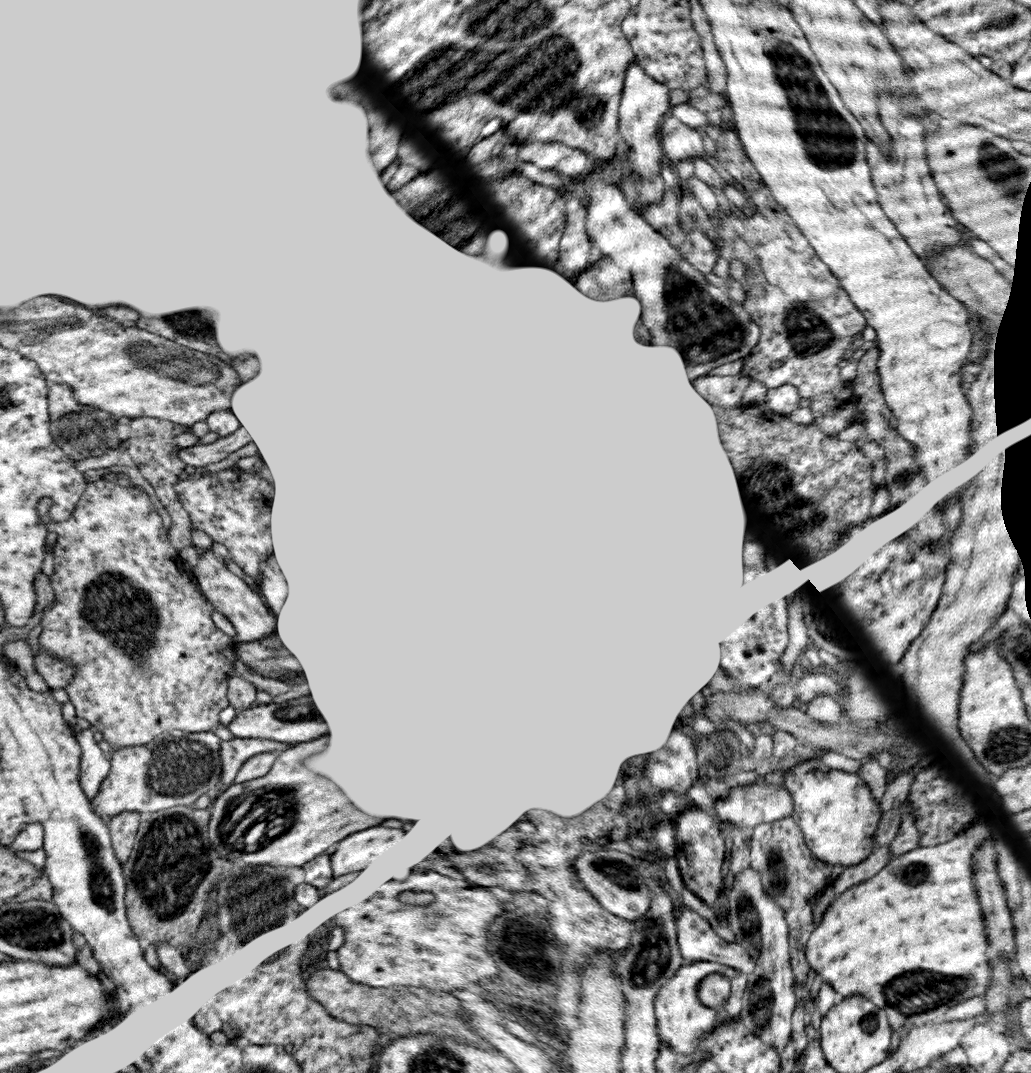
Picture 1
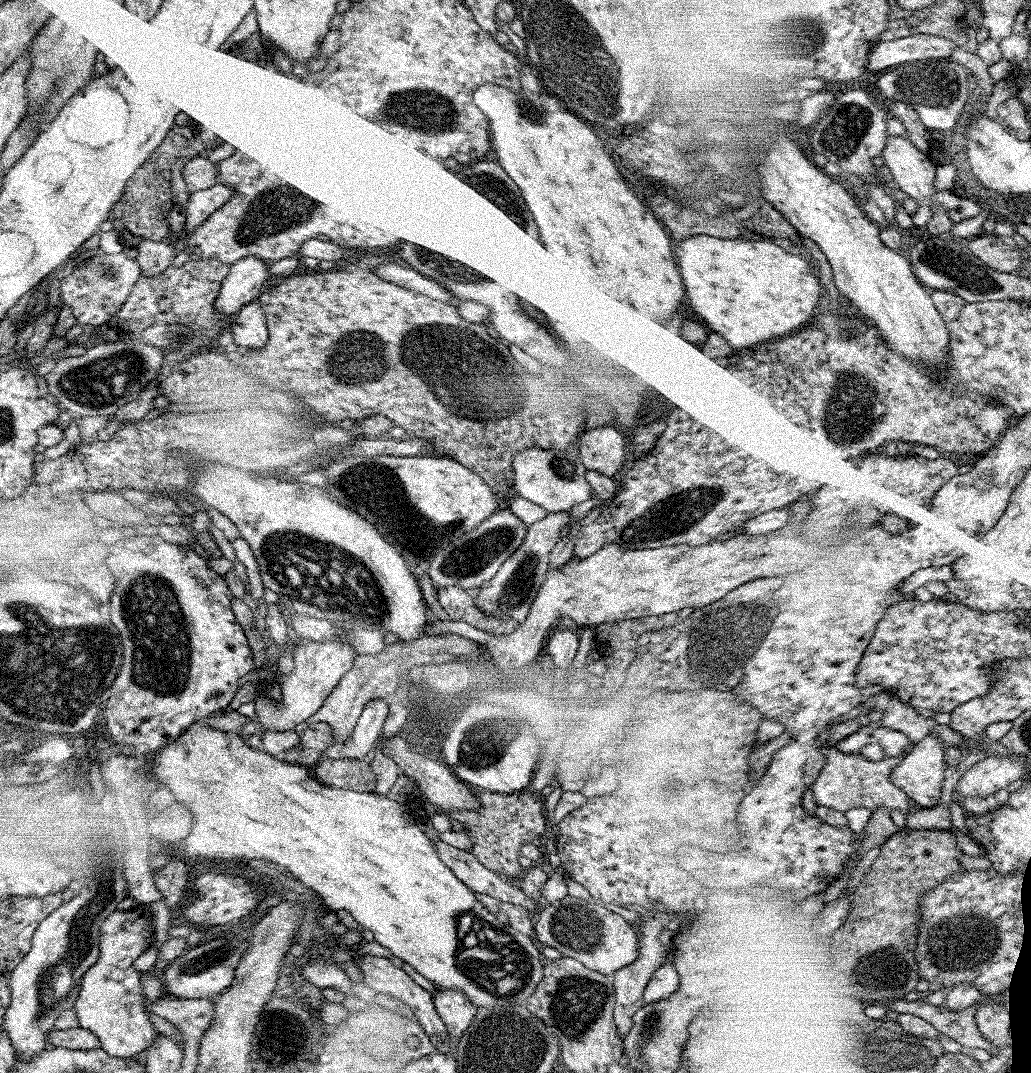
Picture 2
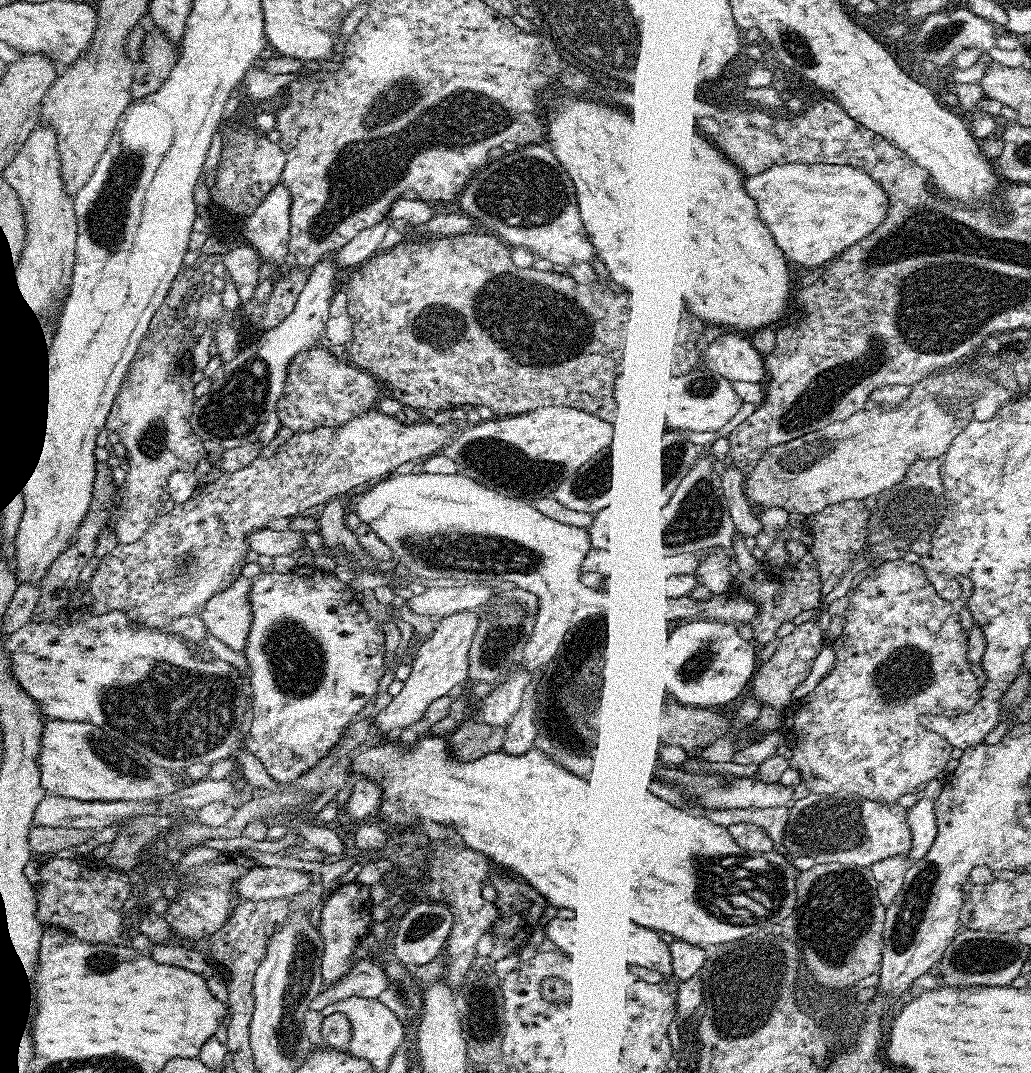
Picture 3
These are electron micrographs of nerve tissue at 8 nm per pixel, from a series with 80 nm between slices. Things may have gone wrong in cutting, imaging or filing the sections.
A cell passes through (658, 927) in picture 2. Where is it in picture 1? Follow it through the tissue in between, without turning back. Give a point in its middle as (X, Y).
(125, 828)

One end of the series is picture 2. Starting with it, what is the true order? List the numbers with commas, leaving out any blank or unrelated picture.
2, 3, 1

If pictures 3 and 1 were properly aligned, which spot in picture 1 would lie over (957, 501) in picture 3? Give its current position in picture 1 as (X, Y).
(34, 424)

